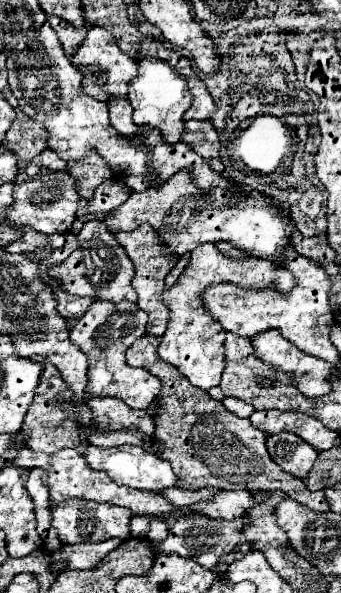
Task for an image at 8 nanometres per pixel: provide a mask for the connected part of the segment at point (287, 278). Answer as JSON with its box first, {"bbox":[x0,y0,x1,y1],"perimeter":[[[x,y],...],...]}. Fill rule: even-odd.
{"bbox":[158,244,294,390],"perimeter":[[[202,244],[190,254],[190,264],[180,276],[178,284],[172,286],[162,294],[168,310],[170,310],[170,322],[162,336],[162,344],[158,348],[160,358],[176,366],[194,386],[202,390],[210,390],[220,384],[222,372],[226,368],[224,362],[224,336],[226,330],[220,326],[220,322],[204,308],[202,294],[208,286],[228,282],[242,288],[278,288],[284,294],[288,294],[294,288],[294,274],[290,270],[282,270],[274,266],[268,260],[252,258],[252,260],[228,260],[226,256],[220,256],[216,252],[214,244]]]}

